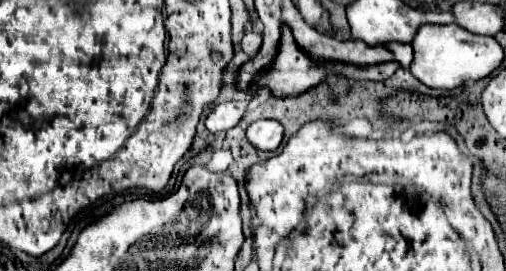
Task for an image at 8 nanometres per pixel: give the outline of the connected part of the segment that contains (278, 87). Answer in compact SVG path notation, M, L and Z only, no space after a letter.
M287 25L281 27L281 41L275 55L275 61L257 75L257 87L269 87L273 95L285 97L303 93L313 85L327 81L327 71L313 63L311 57L297 45L293 33Z

